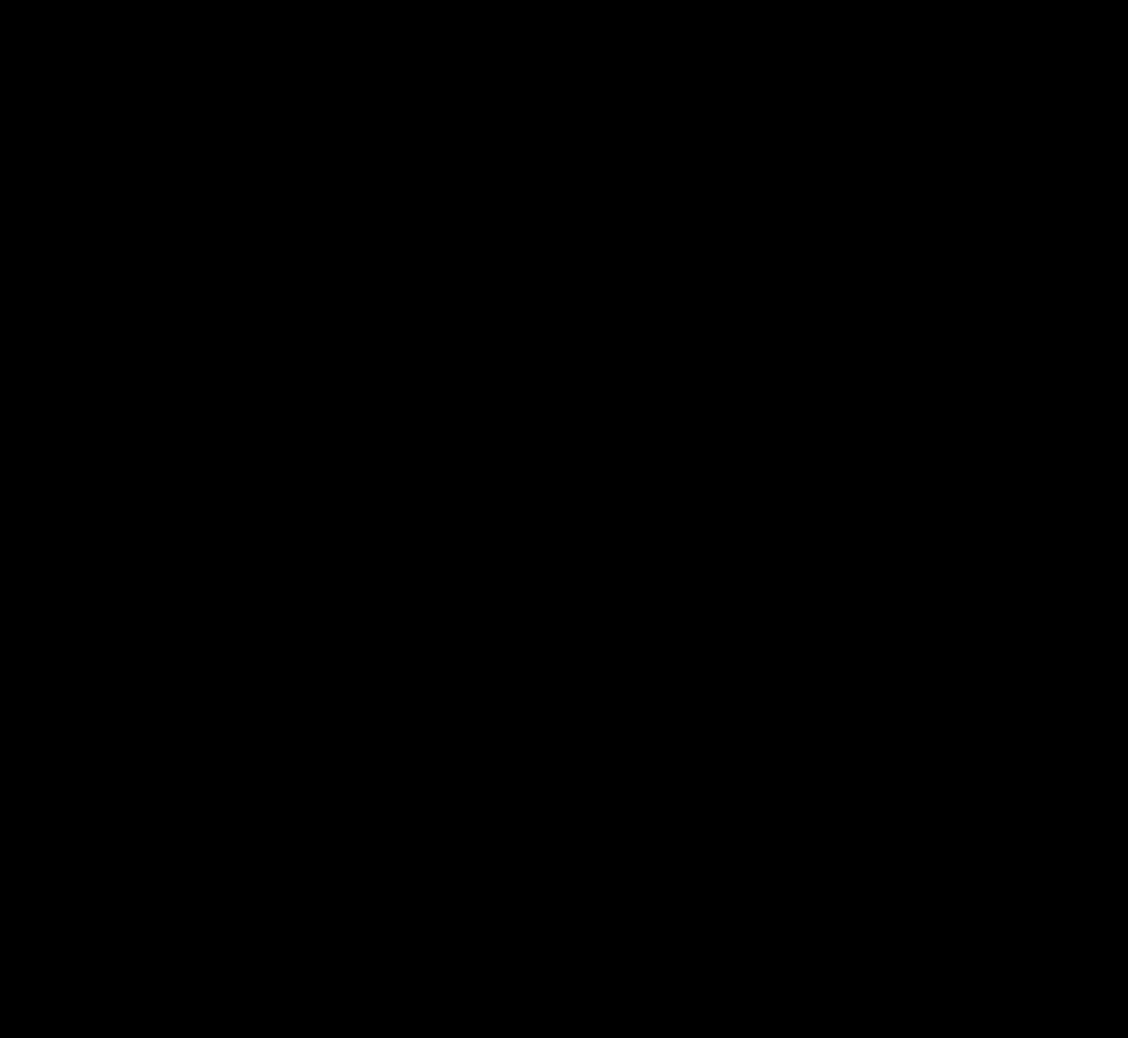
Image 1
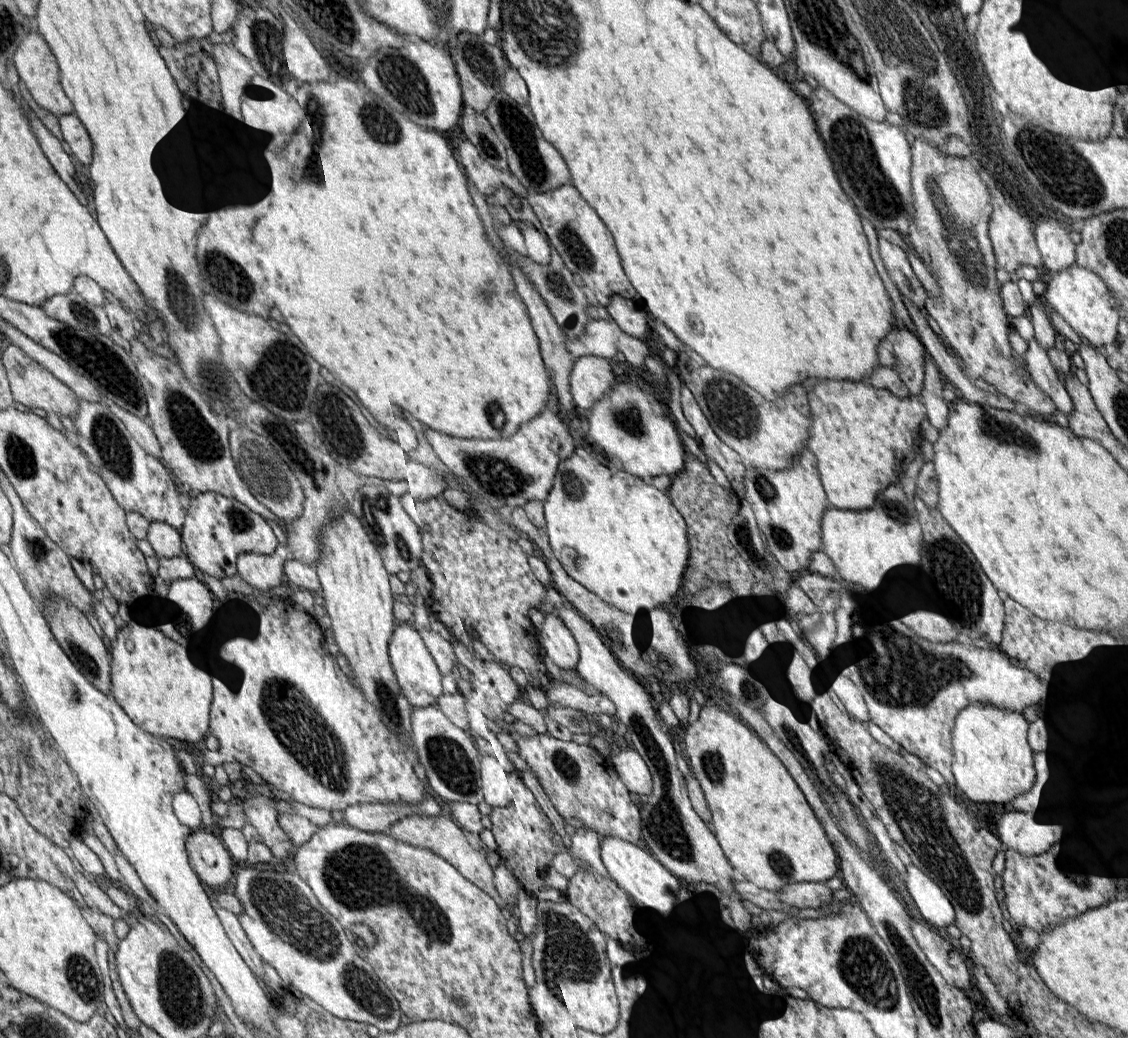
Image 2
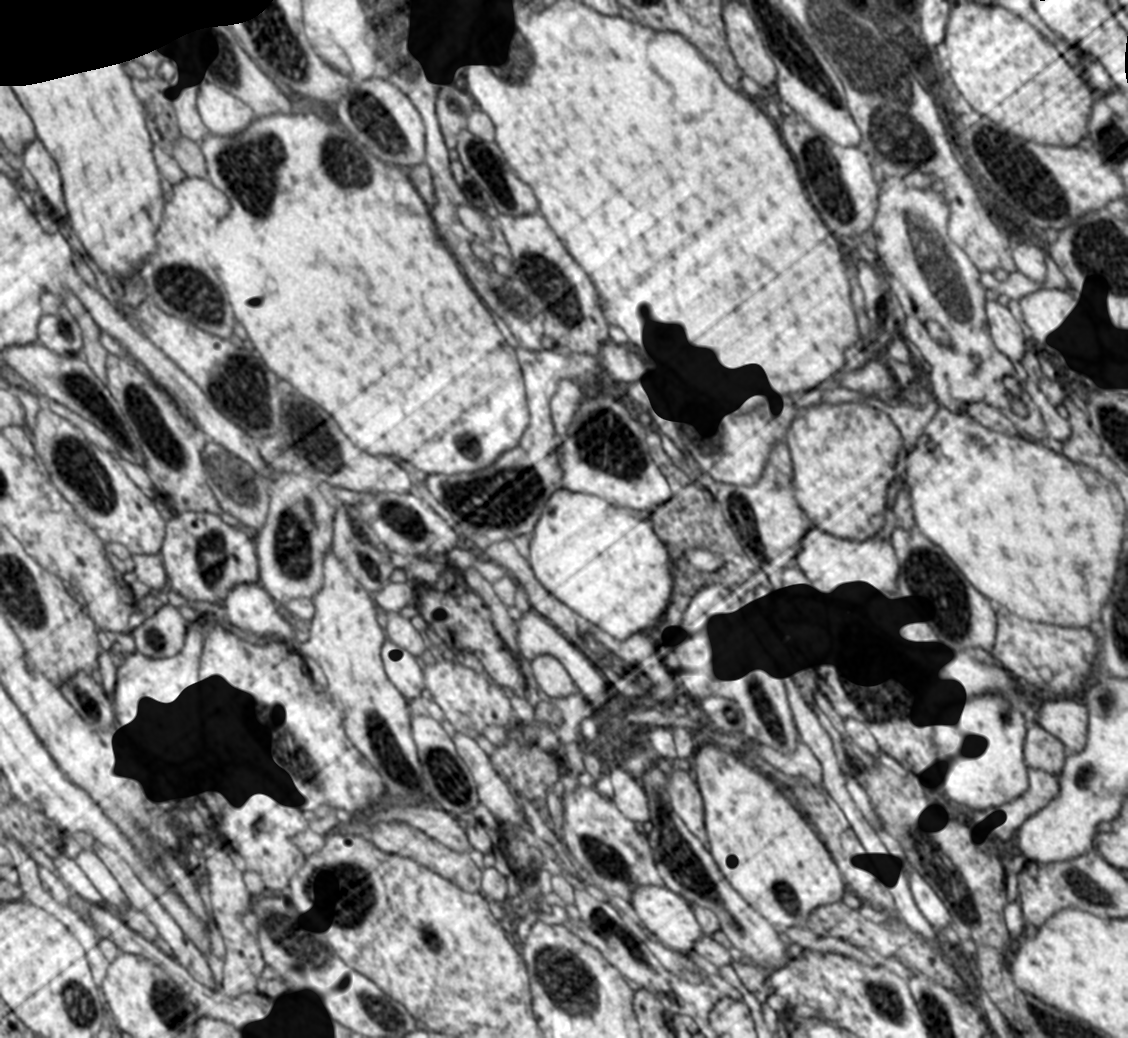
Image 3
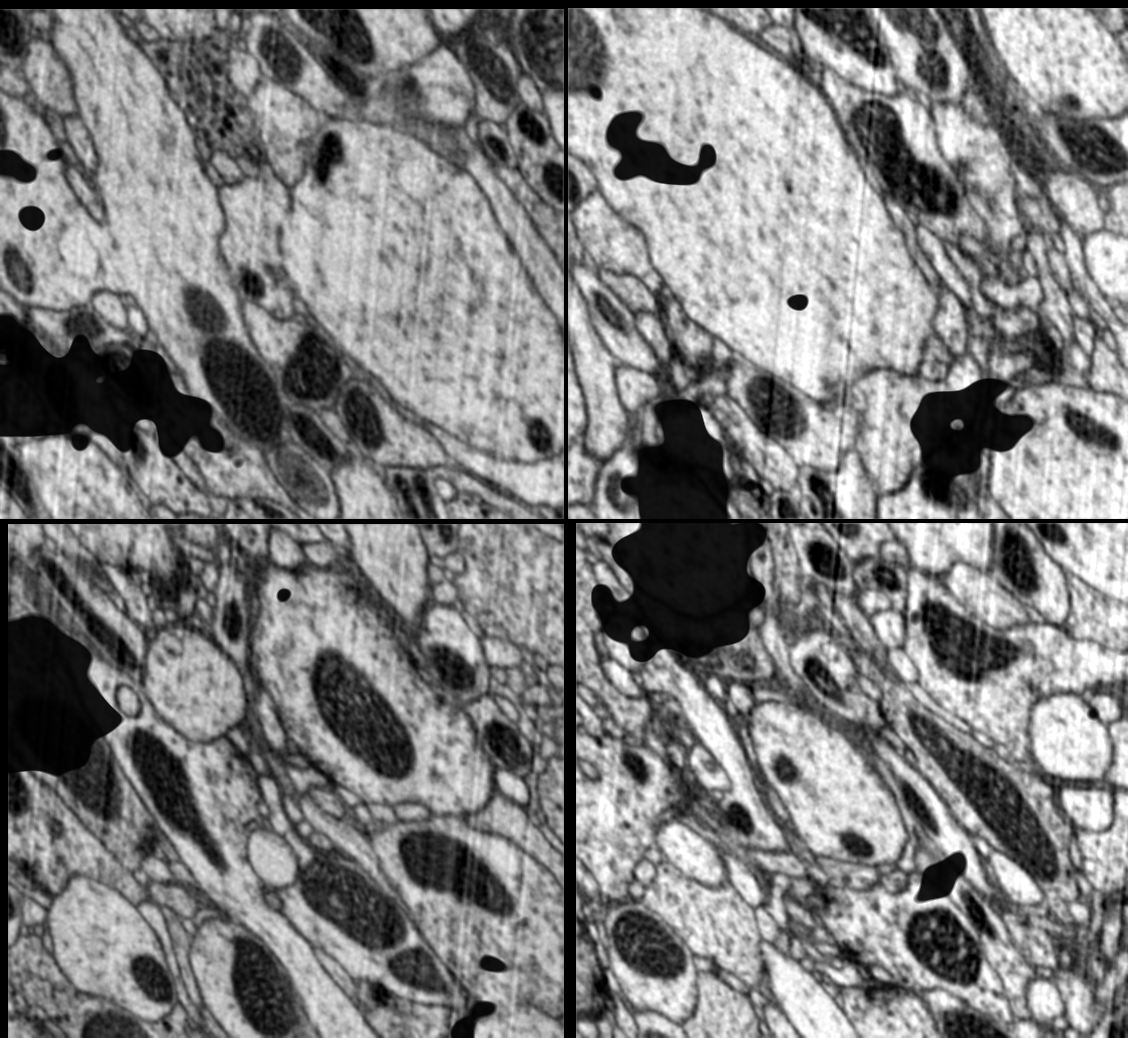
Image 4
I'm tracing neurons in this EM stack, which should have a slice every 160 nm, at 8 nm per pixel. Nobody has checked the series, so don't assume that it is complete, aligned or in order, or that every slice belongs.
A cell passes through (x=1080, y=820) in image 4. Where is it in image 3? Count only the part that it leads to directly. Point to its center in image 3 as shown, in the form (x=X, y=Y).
(x=1093, y=789)

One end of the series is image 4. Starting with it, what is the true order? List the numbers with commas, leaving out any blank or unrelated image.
4, 2, 3

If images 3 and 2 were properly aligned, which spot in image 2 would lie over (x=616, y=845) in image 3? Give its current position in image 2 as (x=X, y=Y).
(x=608, y=810)

